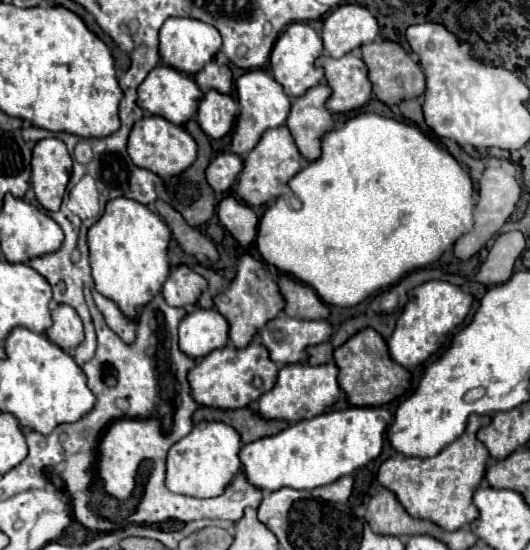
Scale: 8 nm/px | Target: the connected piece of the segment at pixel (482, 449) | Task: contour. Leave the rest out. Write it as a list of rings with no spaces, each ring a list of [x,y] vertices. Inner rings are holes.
[[[471,415],[465,433],[447,445],[441,453],[427,459],[393,457],[381,463],[377,481],[393,491],[405,511],[417,519],[427,519],[445,531],[457,531],[477,519],[473,493],[483,481],[485,463],[489,459],[487,447],[477,439],[477,431],[491,421],[491,415]]]

